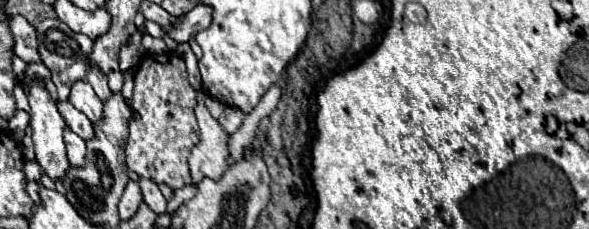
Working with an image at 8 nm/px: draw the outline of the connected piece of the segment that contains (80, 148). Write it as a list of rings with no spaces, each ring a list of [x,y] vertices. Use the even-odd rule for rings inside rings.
[[[65,128],[65,144],[67,144],[67,156],[71,166],[81,166],[85,158],[85,140],[81,140],[77,134]]]

